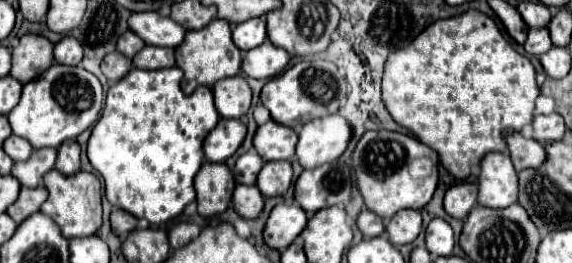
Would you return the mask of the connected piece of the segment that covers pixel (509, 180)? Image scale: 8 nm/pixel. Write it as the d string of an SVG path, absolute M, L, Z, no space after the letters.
M488 152L478 176L478 204L506 208L518 200L518 174L506 152Z

